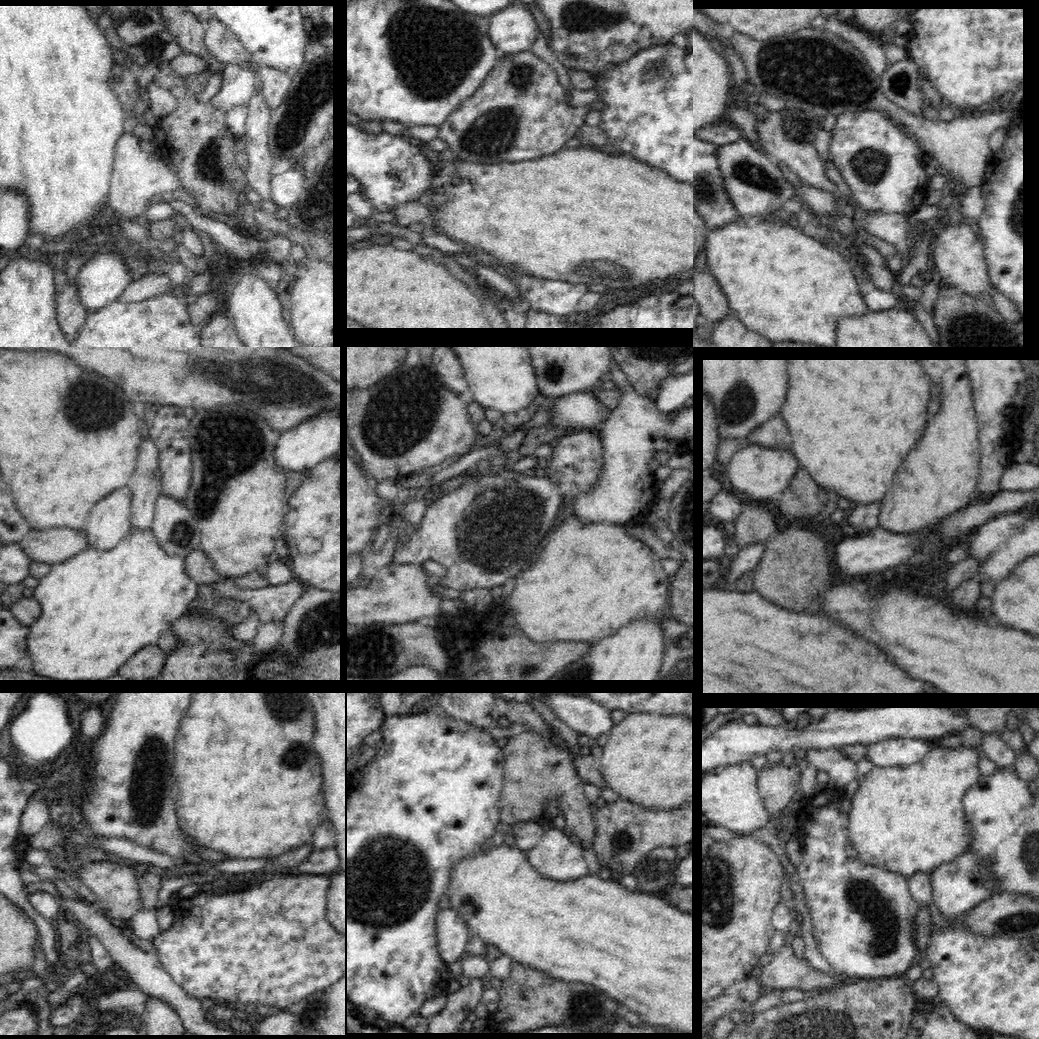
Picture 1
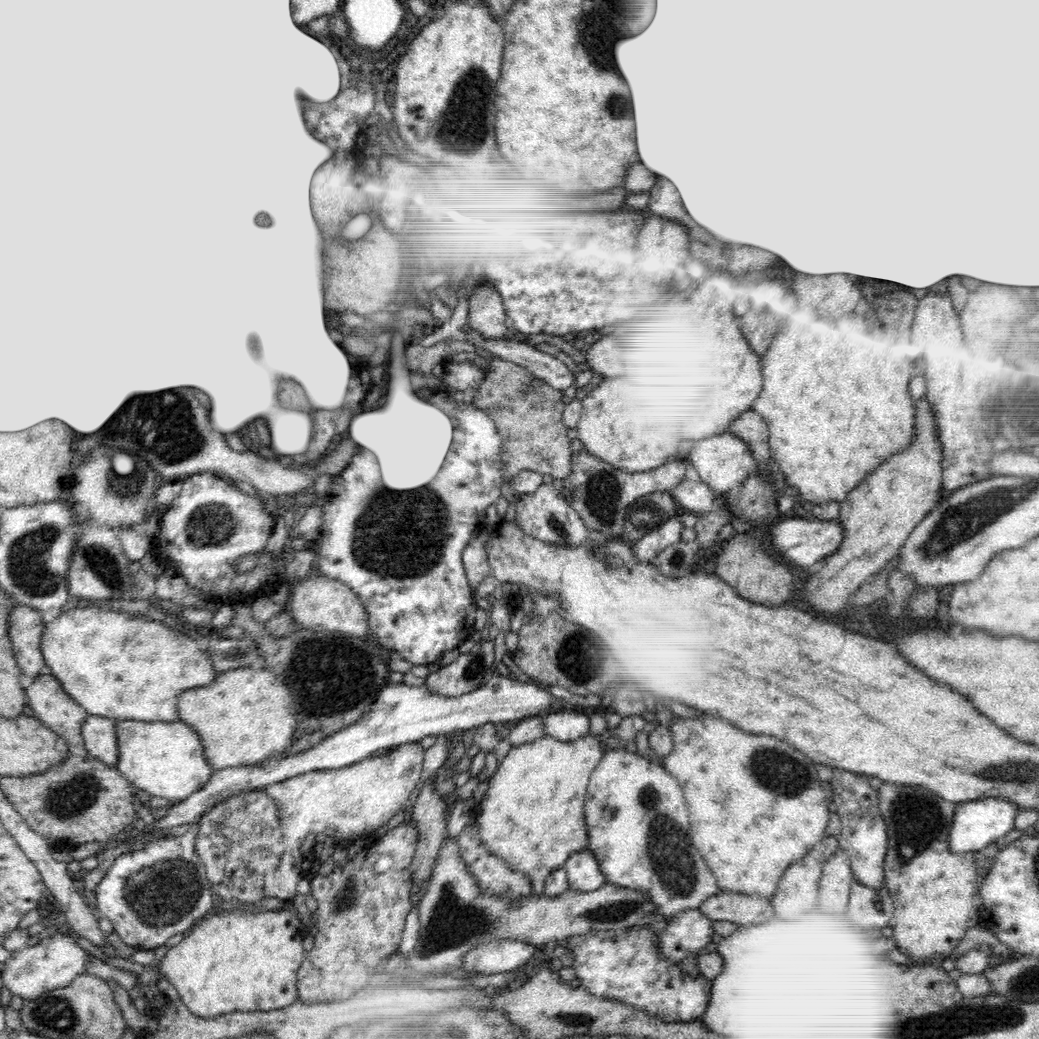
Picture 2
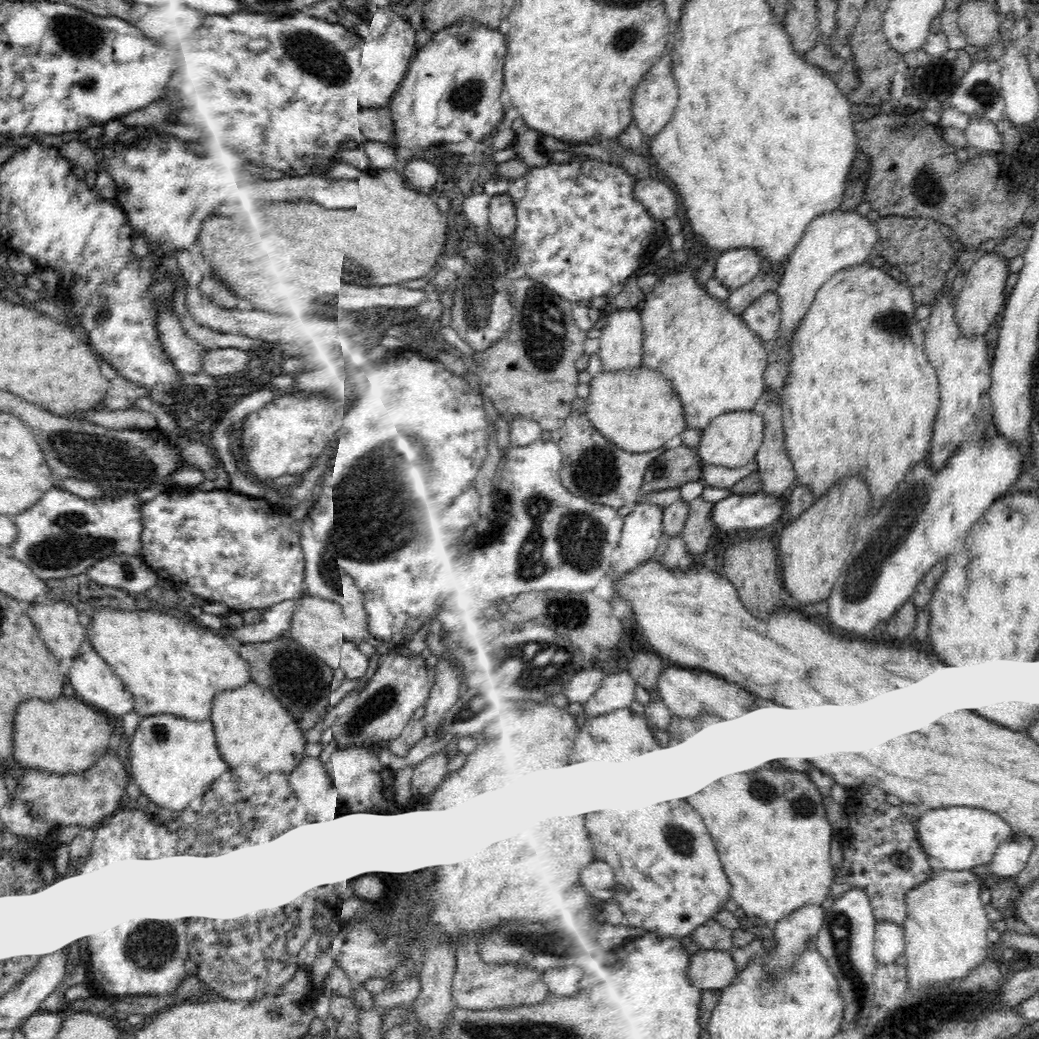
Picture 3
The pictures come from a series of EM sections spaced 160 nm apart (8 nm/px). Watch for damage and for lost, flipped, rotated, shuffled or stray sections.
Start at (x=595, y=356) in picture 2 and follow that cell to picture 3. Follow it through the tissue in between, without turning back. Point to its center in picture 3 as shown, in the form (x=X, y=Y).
(x=621, y=347)

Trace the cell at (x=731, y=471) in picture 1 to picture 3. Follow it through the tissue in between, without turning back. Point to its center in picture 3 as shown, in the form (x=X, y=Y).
(x=738, y=439)

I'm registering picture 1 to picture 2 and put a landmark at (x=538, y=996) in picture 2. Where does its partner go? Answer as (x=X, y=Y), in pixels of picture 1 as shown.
(x=911, y=1005)

